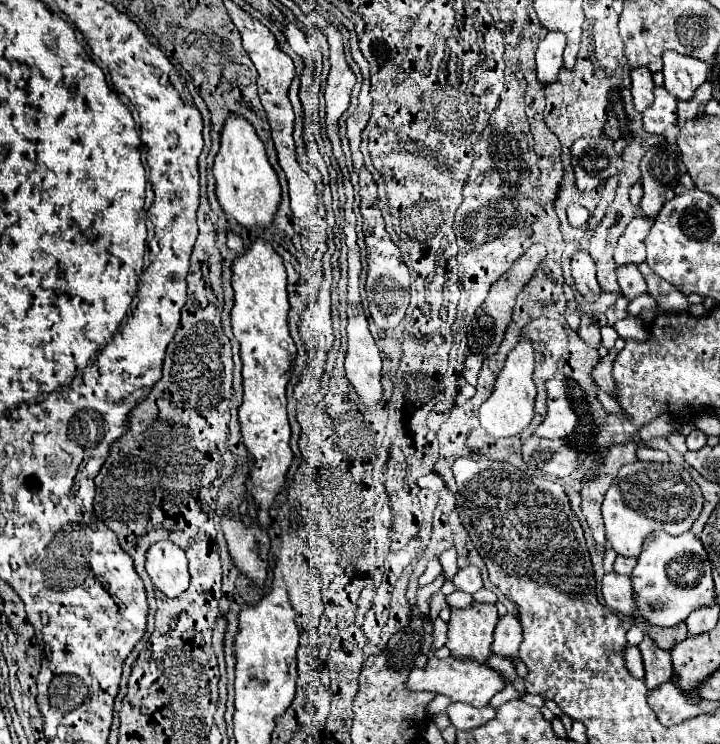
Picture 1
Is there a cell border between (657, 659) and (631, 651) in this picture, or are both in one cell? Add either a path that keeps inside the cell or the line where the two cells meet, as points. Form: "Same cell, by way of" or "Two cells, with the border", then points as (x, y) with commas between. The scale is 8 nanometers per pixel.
Two cells, with the border (638, 647), (643, 658), (643, 667), (645, 670), (644, 679)

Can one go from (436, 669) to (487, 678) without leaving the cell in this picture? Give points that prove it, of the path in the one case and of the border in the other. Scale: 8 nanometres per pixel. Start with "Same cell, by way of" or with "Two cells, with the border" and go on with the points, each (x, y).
Same cell, by way of (483, 676)

